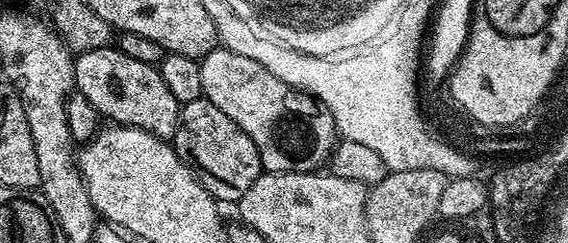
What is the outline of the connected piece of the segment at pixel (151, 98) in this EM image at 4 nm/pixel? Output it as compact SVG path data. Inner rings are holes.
M118 46L77 53L74 61L74 87L77 92L84 94L84 98L88 98L88 102L92 102L92 106L96 106L99 117L111 116L114 119L111 121L115 125L139 128L148 134L163 138L173 137L174 131L178 128L180 105L172 90L164 86L161 71L153 64L145 64L130 58Z

